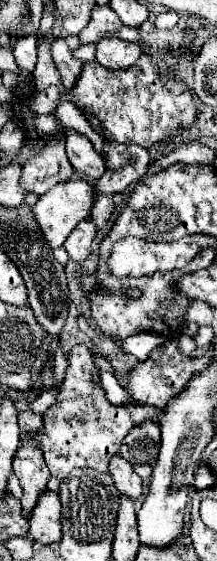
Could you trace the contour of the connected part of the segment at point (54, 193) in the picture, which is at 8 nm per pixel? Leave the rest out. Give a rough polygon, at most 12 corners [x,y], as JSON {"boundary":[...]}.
{"boundary":[[58,183],[32,213],[52,249],[90,219],[94,187]]}

